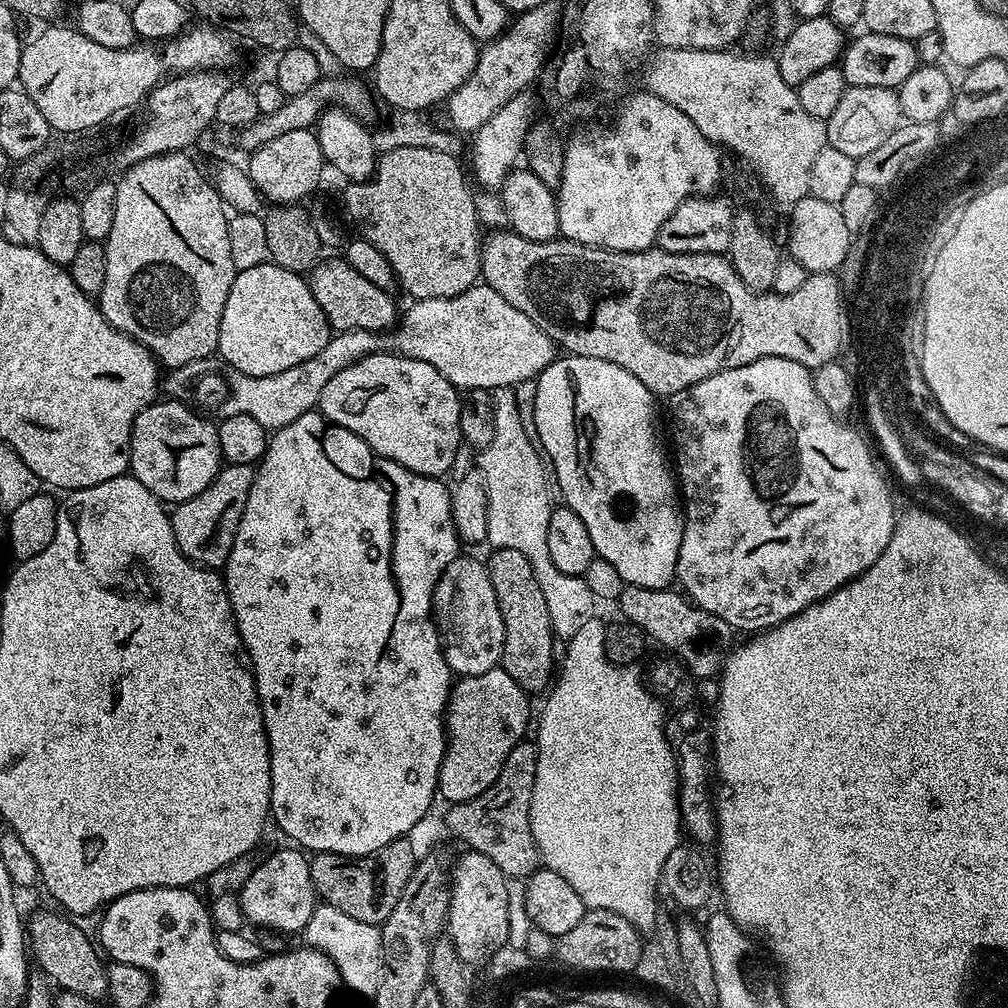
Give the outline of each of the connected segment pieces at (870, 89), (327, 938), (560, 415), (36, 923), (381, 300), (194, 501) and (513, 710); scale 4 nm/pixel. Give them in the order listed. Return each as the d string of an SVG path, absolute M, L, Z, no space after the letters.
M882 86L845 87L842 102L838 102L834 114L826 122L828 126L827 147L842 150L842 154L860 157L877 150L890 134L902 124L900 97L897 89Z
M319 903L302 934L307 947L318 949L335 962L343 985L358 996L372 1000L381 984L384 956L381 929L374 924L359 922L334 906Z
M569 354L561 355L553 360L550 366L546 366L546 370L540 372L534 383L536 393L534 394L534 422L531 427L534 429L535 439L554 473L555 487L556 484L560 487L560 496L564 499L561 501L570 510L574 510L574 514L578 514L578 518L582 518L582 522L590 534L590 542L594 542L597 557L610 562L618 570L625 585L633 584L647 588L669 587L676 580L678 550L682 546L682 534L684 533L684 513L682 511L682 493L678 487L678 477L674 471L674 464L670 459L670 452L666 444L666 449L664 449L664 444L660 441L660 428L656 425L657 397L649 388L642 386L642 382L638 382L638 378L634 378L634 374L630 374L630 370L623 369L622 366L615 365L614 362Z
M40 912L32 921L27 921L26 940L35 967L42 969L57 989L73 992L87 1000L103 1001L108 995L108 969L93 937L91 940L76 925L79 923L75 919L56 912Z
M343 258L337 260L321 259L310 273L310 287L318 306L322 306L322 314L326 314L329 329L336 332L350 330L370 330L384 332L397 323L398 311L392 292L374 286L374 282L362 278L354 266L350 266Z
M224 464L216 479L198 494L189 500L183 500L181 504L171 509L172 529L174 538L178 542L178 550L187 560L199 564L201 568L213 570L223 569L230 558L230 550L234 546L234 538L238 534L238 522L242 522L242 510L246 510L246 498L250 494L250 486L256 477L256 469L250 464Z
M504 666L486 670L486 674L461 676L453 683L446 709L446 743L438 785L441 801L449 800L452 806L465 804L467 800L478 798L487 788L494 786L498 774L502 774L502 766L506 766L506 758L510 758L510 750L514 750L514 746L525 739L527 732L524 731L528 728L528 695L519 680L514 679Z

